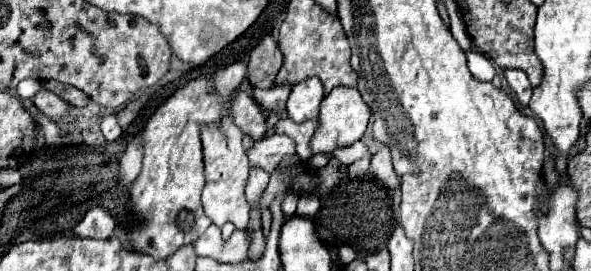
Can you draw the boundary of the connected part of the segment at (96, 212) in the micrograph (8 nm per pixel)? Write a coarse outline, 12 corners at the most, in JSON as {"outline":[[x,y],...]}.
{"outline":[[91,208],[73,228],[79,238],[109,238],[117,222]]}

